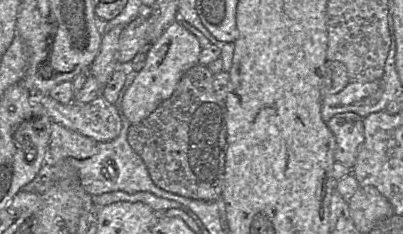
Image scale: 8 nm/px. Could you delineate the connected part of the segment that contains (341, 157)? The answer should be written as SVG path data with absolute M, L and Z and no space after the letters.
M344 112L334 115L326 123L336 138L335 160L352 168L364 141L364 118Z

